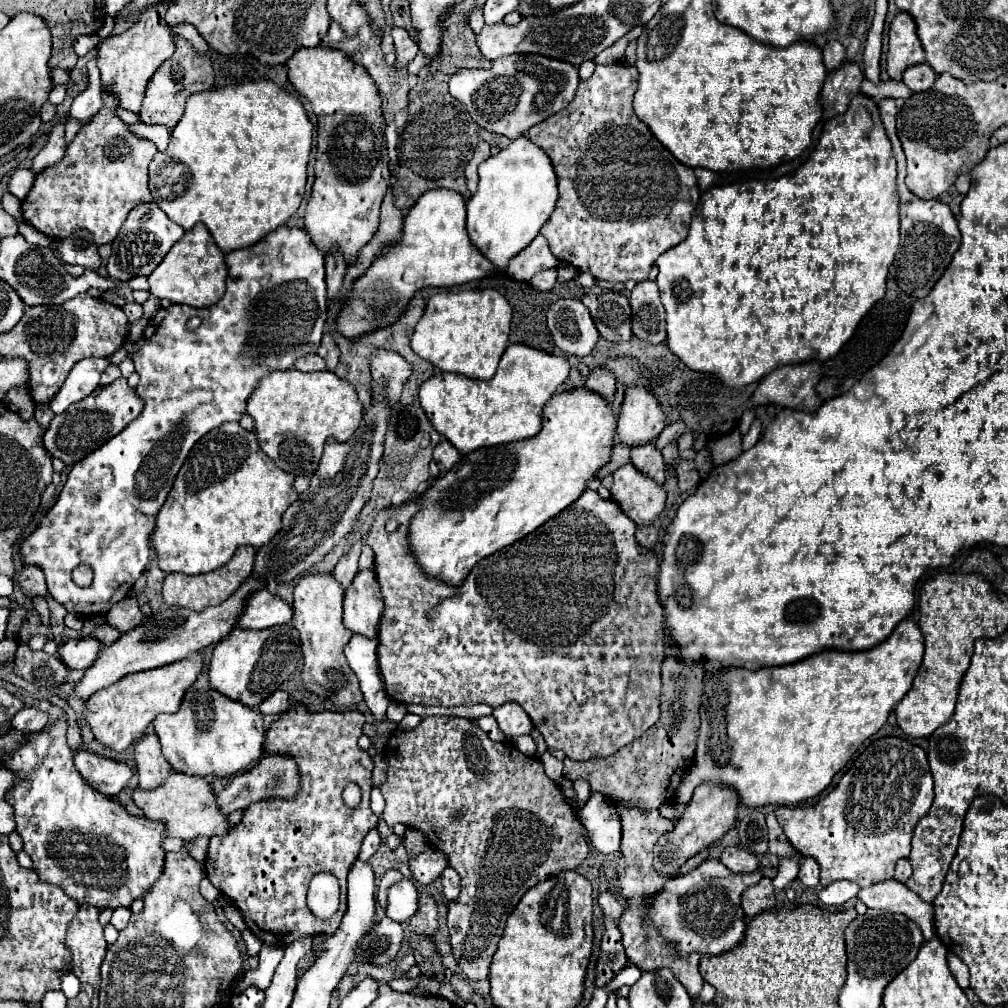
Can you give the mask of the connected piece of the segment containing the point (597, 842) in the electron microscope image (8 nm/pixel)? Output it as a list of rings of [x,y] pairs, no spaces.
[[[592,792],[586,806],[578,812],[578,818],[598,852],[614,854],[620,850],[620,822],[614,804],[606,796]]]

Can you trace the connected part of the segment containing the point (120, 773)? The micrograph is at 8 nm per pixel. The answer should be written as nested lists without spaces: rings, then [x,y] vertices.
[[[80,750],[76,752],[76,768],[82,774],[82,778],[100,794],[114,798],[122,788],[126,788],[130,776],[132,776],[132,768],[128,768],[126,764],[102,758],[98,754],[92,754],[88,750]]]

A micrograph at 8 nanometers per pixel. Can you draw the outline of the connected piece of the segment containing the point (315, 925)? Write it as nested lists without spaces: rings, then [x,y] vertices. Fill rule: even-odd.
[[[294,704],[280,718],[276,718],[266,730],[264,752],[272,754],[274,746],[282,746],[282,754],[288,754],[296,760],[300,774],[300,790],[292,800],[284,798],[268,798],[262,802],[250,804],[242,820],[232,828],[226,836],[212,836],[210,848],[204,860],[206,878],[228,898],[234,900],[242,918],[250,932],[268,946],[288,946],[298,938],[316,936],[316,934],[332,934],[336,932],[344,908],[346,908],[346,876],[354,860],[358,858],[360,844],[364,836],[376,828],[378,816],[370,810],[370,790],[372,790],[372,758],[358,746],[358,738],[362,734],[362,724],[366,722],[364,714],[356,708],[350,710],[322,710],[308,712],[302,704]],[[354,782],[362,788],[362,802],[356,808],[348,808],[342,800],[344,788]],[[330,872],[340,880],[340,908],[336,918],[320,920],[306,906],[308,884],[314,874]]]

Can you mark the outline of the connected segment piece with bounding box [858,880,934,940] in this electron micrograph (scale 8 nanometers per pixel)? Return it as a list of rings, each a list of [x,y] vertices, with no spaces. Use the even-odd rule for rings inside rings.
[[[884,880],[880,884],[872,884],[868,888],[862,888],[858,892],[858,898],[868,906],[868,908],[878,908],[878,910],[890,910],[890,912],[900,912],[914,920],[922,932],[924,938],[930,940],[934,934],[934,908],[932,904],[920,900],[912,890],[908,890],[904,884],[896,880]]]

